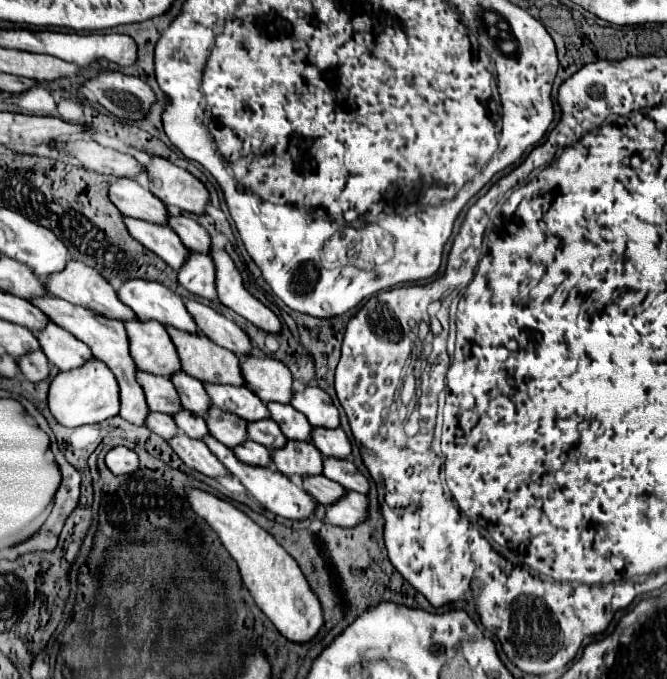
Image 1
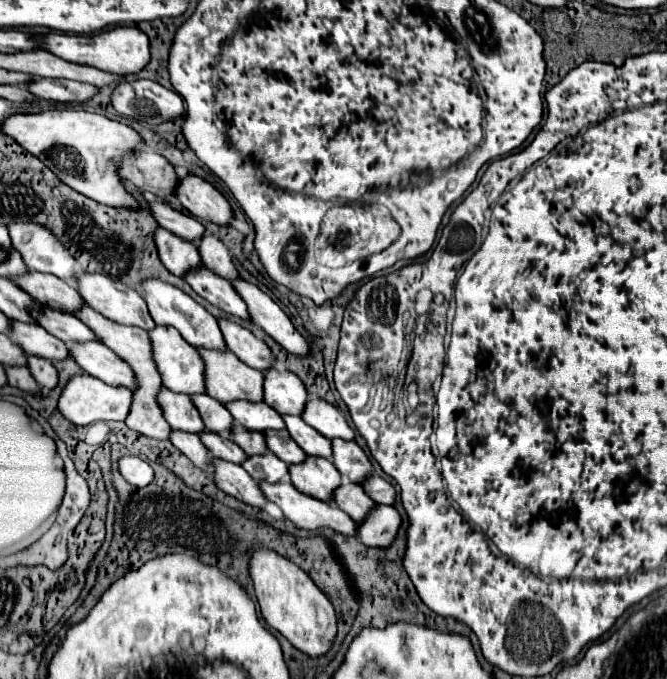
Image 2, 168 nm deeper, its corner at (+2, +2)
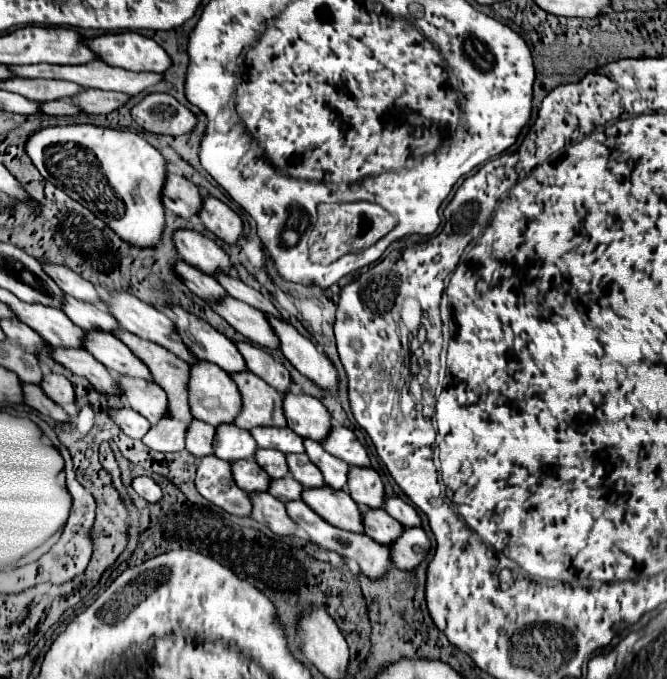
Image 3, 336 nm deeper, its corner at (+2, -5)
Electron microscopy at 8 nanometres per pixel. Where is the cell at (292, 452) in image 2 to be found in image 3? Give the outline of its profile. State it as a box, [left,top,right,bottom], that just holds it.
[287,454,323,488]

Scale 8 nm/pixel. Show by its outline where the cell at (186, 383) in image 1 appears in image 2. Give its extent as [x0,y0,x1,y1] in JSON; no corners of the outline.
[191,395,233,437]

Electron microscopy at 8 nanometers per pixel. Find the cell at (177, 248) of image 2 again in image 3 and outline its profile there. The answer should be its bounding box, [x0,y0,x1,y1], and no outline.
[173,260,225,300]

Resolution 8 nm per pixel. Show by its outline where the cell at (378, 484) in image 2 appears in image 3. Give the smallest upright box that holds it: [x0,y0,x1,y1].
[383,496,421,526]

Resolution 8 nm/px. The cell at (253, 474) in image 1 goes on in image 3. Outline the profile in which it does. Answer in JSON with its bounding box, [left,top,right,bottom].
[285,500,391,578]

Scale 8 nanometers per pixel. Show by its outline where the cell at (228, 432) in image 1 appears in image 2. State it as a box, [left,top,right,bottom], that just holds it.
[233,425,267,455]

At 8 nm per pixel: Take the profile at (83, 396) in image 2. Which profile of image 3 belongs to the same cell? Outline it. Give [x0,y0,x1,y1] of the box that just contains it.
[109,408,149,440]

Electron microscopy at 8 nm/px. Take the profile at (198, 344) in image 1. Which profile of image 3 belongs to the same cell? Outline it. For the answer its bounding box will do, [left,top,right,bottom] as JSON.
[231,370,285,430]

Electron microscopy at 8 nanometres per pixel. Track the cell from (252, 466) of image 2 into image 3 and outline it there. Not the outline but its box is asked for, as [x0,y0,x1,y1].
[267,476,303,502]

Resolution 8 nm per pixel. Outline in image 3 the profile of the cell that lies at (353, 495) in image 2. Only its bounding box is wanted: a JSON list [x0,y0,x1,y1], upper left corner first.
[363,508,401,544]

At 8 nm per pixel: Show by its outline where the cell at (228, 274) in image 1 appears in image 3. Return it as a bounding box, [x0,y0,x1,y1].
[265,314,337,394]

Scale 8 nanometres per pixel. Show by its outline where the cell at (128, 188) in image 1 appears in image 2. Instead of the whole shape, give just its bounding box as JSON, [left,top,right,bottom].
[149,199,205,243]

